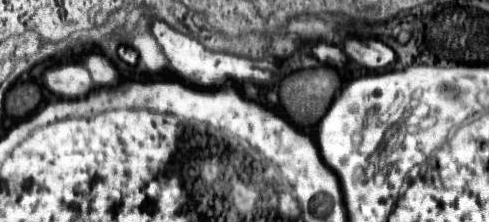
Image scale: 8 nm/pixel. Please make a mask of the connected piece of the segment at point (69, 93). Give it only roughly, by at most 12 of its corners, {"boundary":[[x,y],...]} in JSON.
{"boundary":[[79,63],[51,67],[47,89],[63,99],[87,97],[89,71]]}

